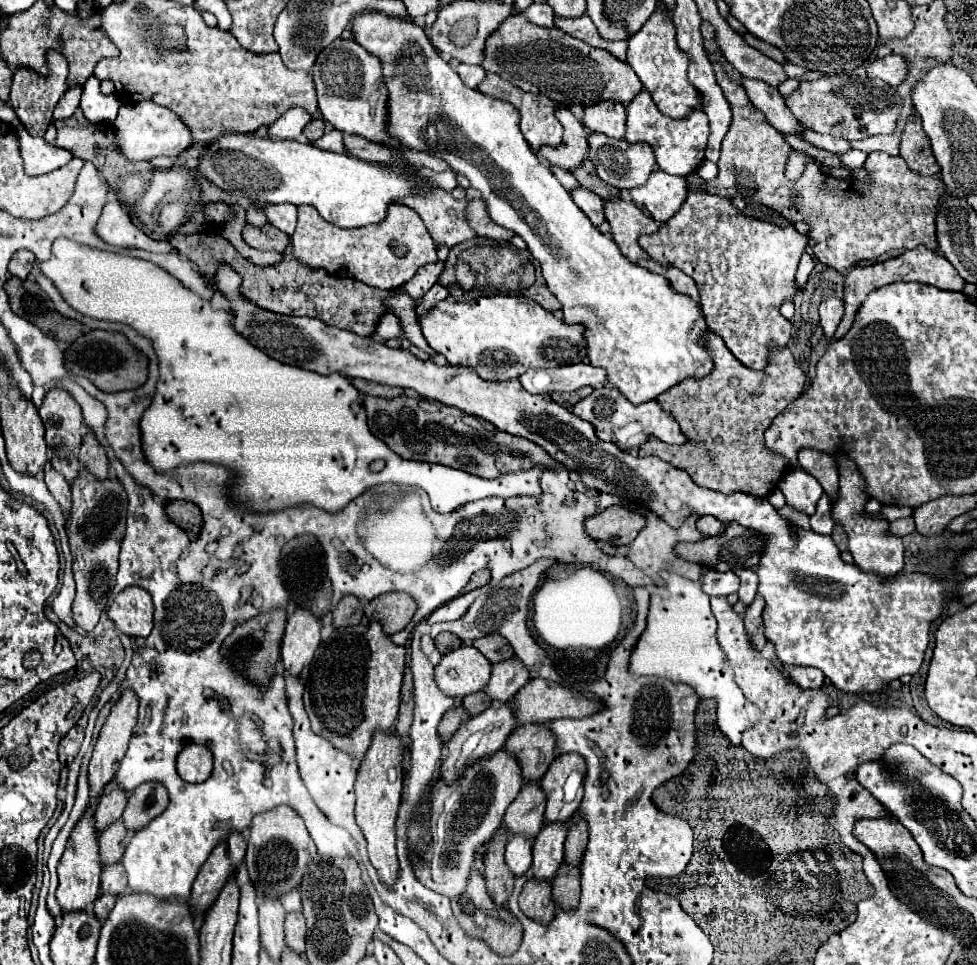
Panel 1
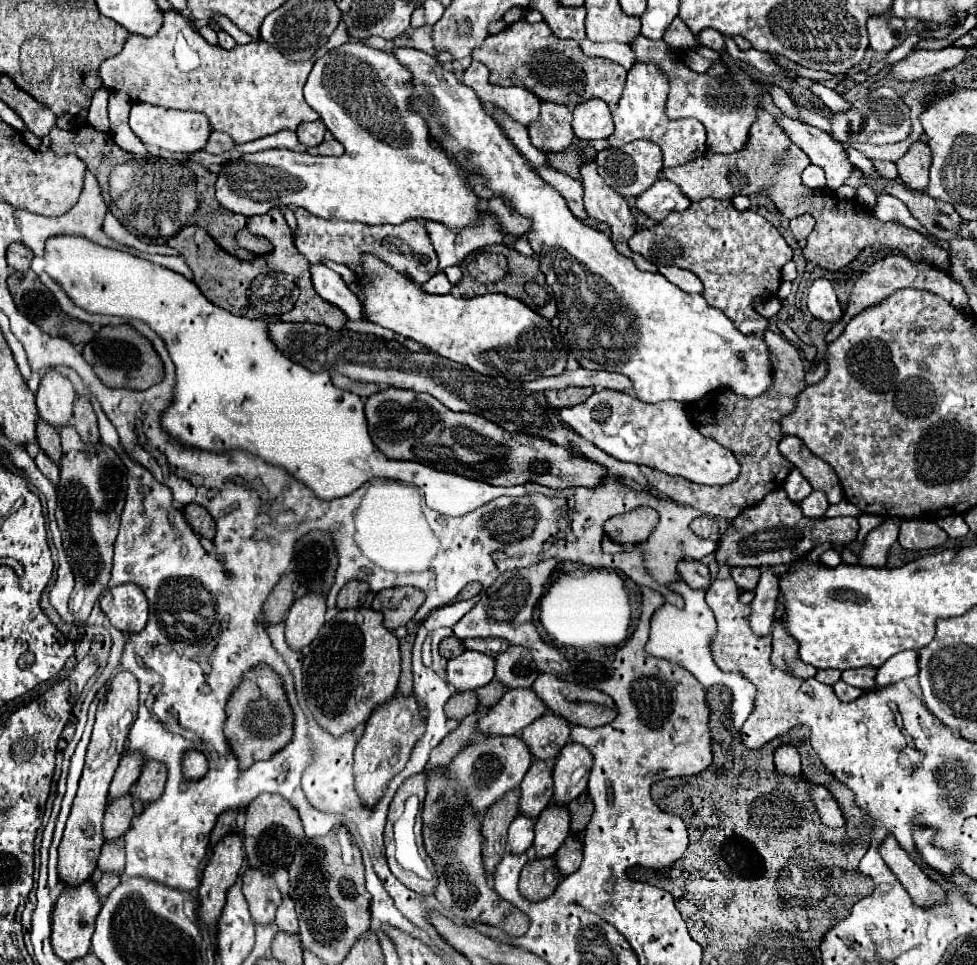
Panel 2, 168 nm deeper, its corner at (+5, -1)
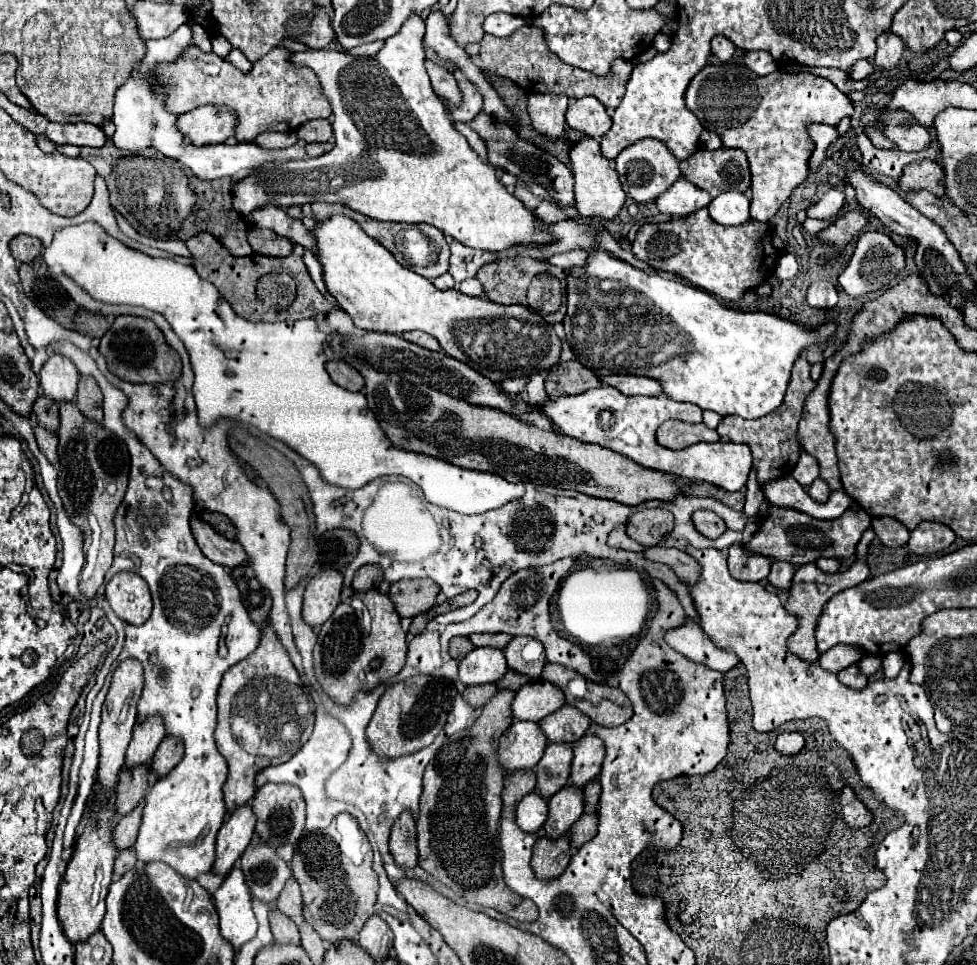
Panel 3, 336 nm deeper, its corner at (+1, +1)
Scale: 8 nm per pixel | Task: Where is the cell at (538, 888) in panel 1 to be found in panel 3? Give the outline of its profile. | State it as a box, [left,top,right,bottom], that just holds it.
[532,835,572,879]

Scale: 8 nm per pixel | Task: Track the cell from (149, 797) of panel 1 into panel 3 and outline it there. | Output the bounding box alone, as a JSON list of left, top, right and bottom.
[152,735,184,777]

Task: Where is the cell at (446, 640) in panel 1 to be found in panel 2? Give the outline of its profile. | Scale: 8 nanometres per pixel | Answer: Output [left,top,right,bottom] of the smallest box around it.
[440,637,464,659]

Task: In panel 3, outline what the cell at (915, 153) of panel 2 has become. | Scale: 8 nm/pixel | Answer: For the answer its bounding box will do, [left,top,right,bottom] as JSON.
[898,161,944,197]

